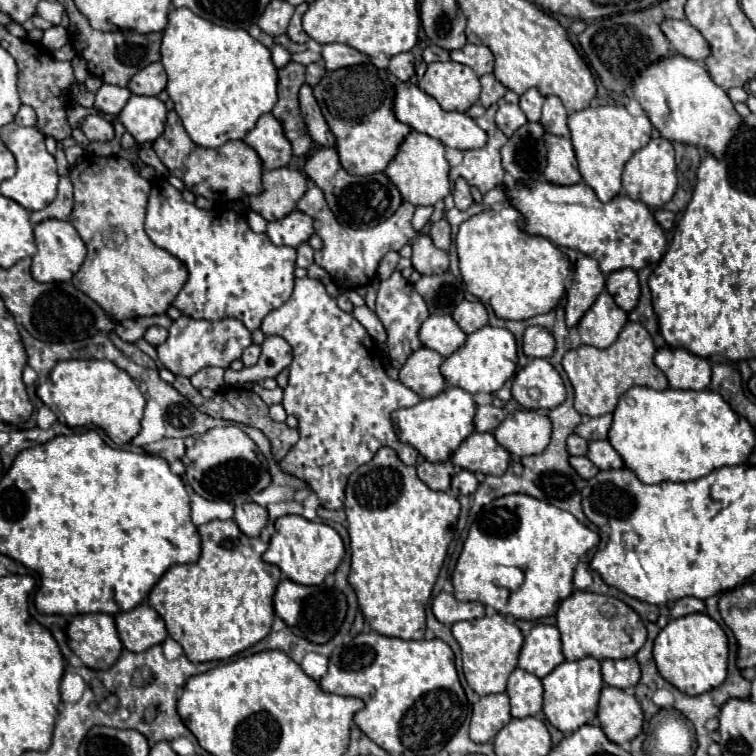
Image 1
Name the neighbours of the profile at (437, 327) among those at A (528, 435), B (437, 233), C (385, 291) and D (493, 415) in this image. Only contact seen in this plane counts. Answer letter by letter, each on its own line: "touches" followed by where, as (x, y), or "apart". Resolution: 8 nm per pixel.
A: apart
B: apart
C: touches (419, 329)
D: apart

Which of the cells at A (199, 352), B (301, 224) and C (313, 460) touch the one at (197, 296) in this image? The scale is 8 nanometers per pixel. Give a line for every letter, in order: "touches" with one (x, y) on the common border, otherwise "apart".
A: touches (219, 319)
B: touches (278, 245)
C: touches (279, 306)

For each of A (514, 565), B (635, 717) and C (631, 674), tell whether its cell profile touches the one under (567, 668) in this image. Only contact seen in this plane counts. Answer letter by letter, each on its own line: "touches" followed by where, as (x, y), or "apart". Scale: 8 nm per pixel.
A: apart
B: touches (598, 704)
C: touches (601, 674)

